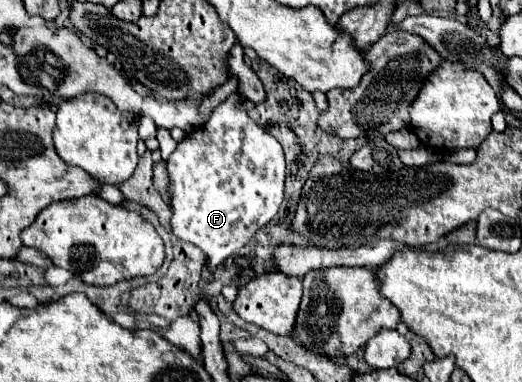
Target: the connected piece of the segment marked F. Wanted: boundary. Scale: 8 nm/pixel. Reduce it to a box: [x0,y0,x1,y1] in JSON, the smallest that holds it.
[168,91,286,267]

